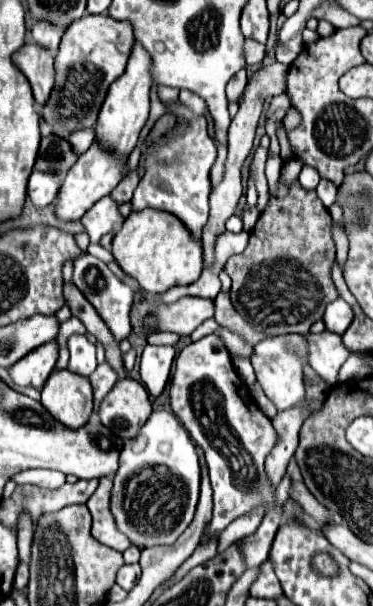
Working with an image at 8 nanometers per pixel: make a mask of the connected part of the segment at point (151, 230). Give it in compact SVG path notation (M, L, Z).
M146 208L132 212L112 240L112 254L120 268L136 278L148 294L162 294L172 286L192 284L202 272L202 244L188 232L182 220L164 210Z

